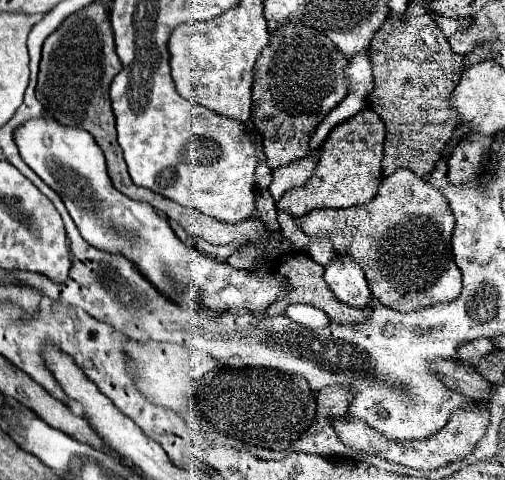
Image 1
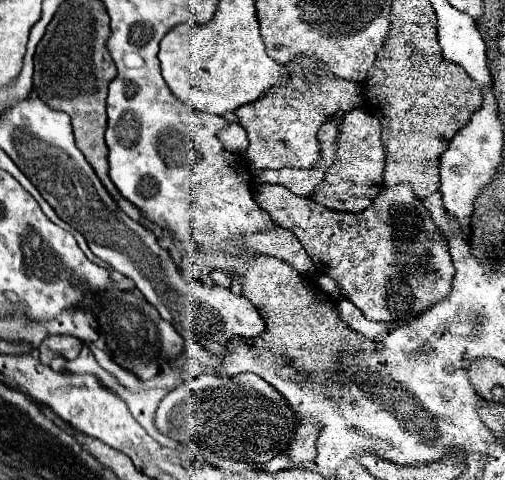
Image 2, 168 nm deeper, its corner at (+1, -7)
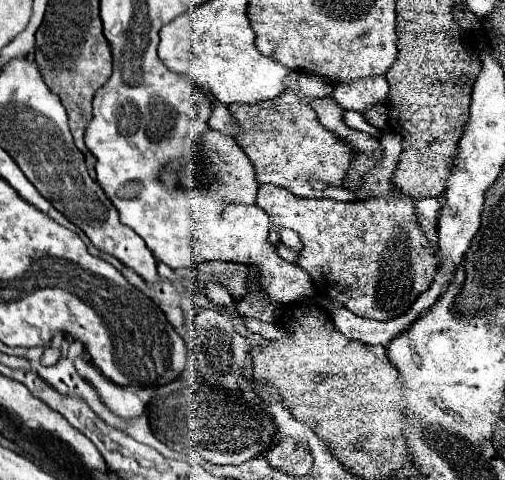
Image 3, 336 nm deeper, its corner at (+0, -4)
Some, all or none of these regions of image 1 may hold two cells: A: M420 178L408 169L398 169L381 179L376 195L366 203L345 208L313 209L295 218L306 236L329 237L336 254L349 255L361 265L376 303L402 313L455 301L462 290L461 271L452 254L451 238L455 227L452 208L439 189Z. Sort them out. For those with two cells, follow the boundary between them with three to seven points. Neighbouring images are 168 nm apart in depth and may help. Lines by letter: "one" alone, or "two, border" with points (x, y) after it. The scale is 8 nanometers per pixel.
A: one

